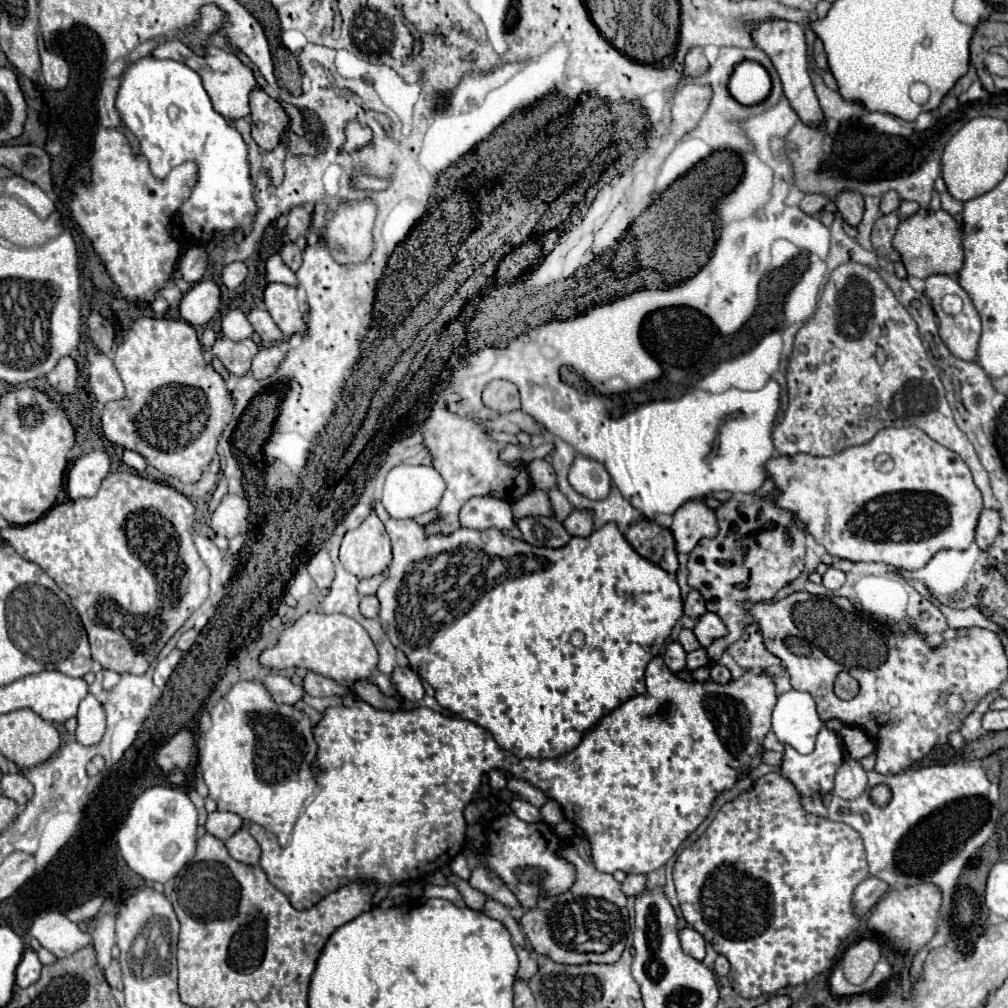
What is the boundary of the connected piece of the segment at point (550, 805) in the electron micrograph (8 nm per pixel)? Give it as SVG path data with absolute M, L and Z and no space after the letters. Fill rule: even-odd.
M549 799L548 802L540 808L540 813L542 818L544 818L544 822L550 824L550 826L556 826L556 824L560 824L560 822L564 820L564 814L562 814L560 806L552 799Z

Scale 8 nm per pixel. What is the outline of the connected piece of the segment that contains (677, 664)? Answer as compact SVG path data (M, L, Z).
M670 642L662 654L662 660L672 672L680 672L686 668L686 652L680 642Z

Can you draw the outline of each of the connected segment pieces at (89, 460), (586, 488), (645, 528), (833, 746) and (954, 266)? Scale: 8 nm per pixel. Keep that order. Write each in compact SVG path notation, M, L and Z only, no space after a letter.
M94 450L90 454L82 454L72 464L66 476L66 490L70 500L92 498L98 492L100 482L104 480L108 470L110 470L110 458L106 452Z
M578 456L574 460L568 480L576 492L580 492L582 496L586 496L590 500L606 498L610 492L610 486L612 486L612 480L610 480L610 474L606 472L606 468L600 462L590 460L586 456Z
M640 520L626 532L626 540L632 548L650 562L656 562L668 574L678 570L676 542L668 528L662 528L650 520Z
M824 726L820 730L820 734L818 734L816 750L812 754L804 756L804 754L798 754L794 748L786 746L786 750L784 750L784 762L782 762L780 772L782 772L784 778L788 778L796 786L796 790L800 794L806 794L806 796L812 796L812 794L828 794L834 788L834 774L842 766L842 762L844 762L842 740L840 740L840 736L834 730L828 730Z
M944 210L914 214L906 218L904 222L900 222L892 244L894 250L900 252L908 276L916 276L916 278L928 278L932 274L958 276L964 262L960 224Z

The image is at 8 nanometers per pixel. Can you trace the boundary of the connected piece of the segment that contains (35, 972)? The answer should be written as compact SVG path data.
M26 950L16 970L16 986L18 988L32 986L40 978L40 970L42 970L42 962L38 960L38 954L34 950Z

